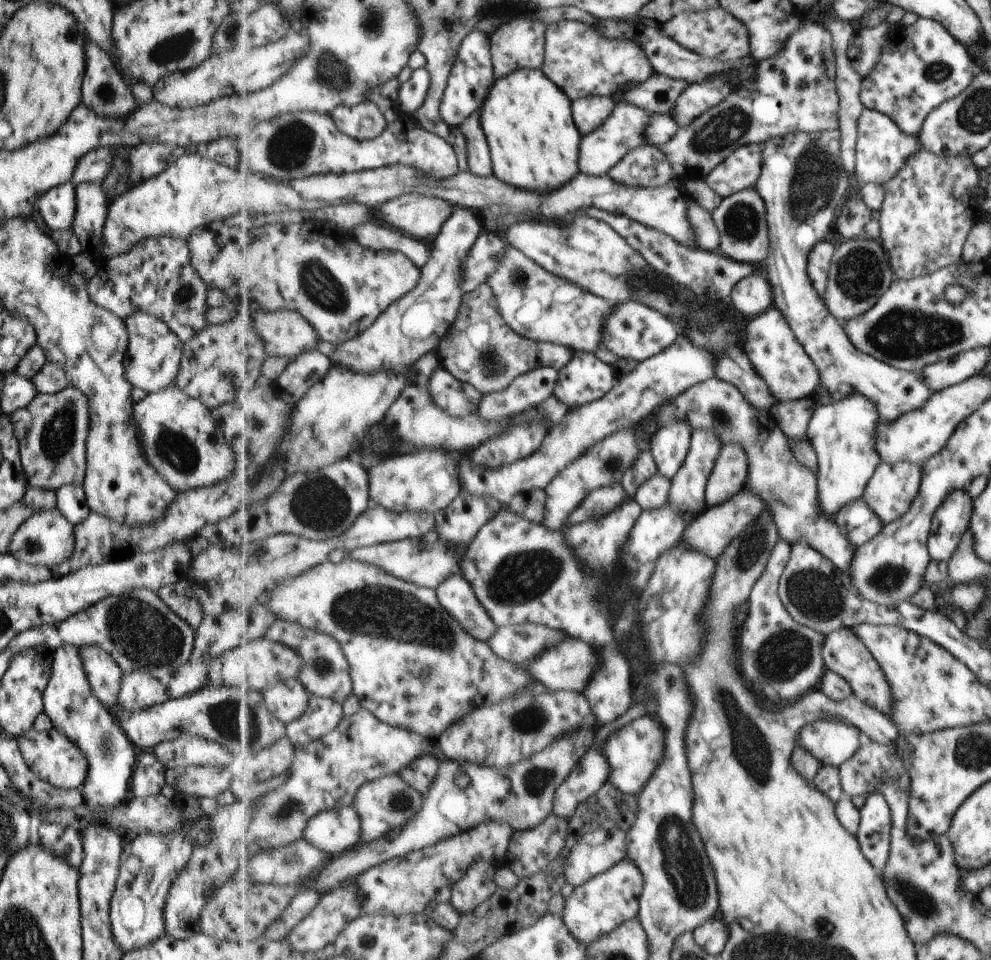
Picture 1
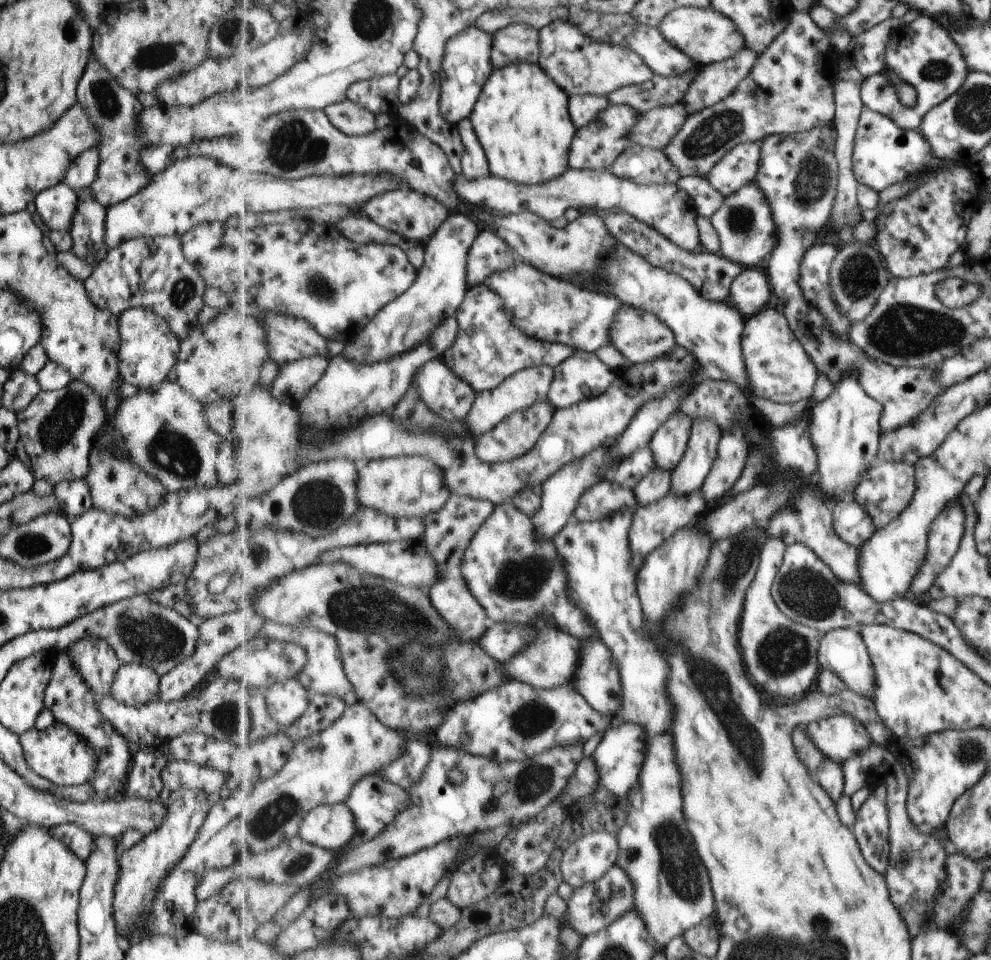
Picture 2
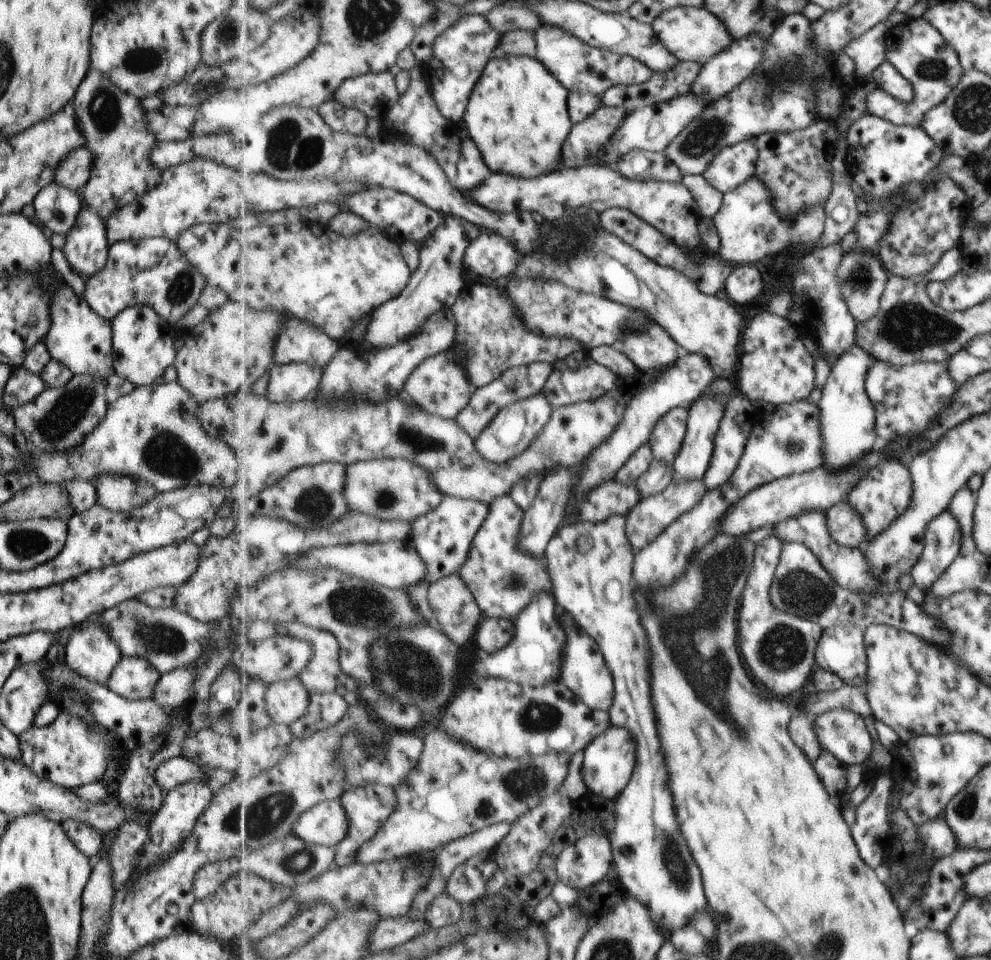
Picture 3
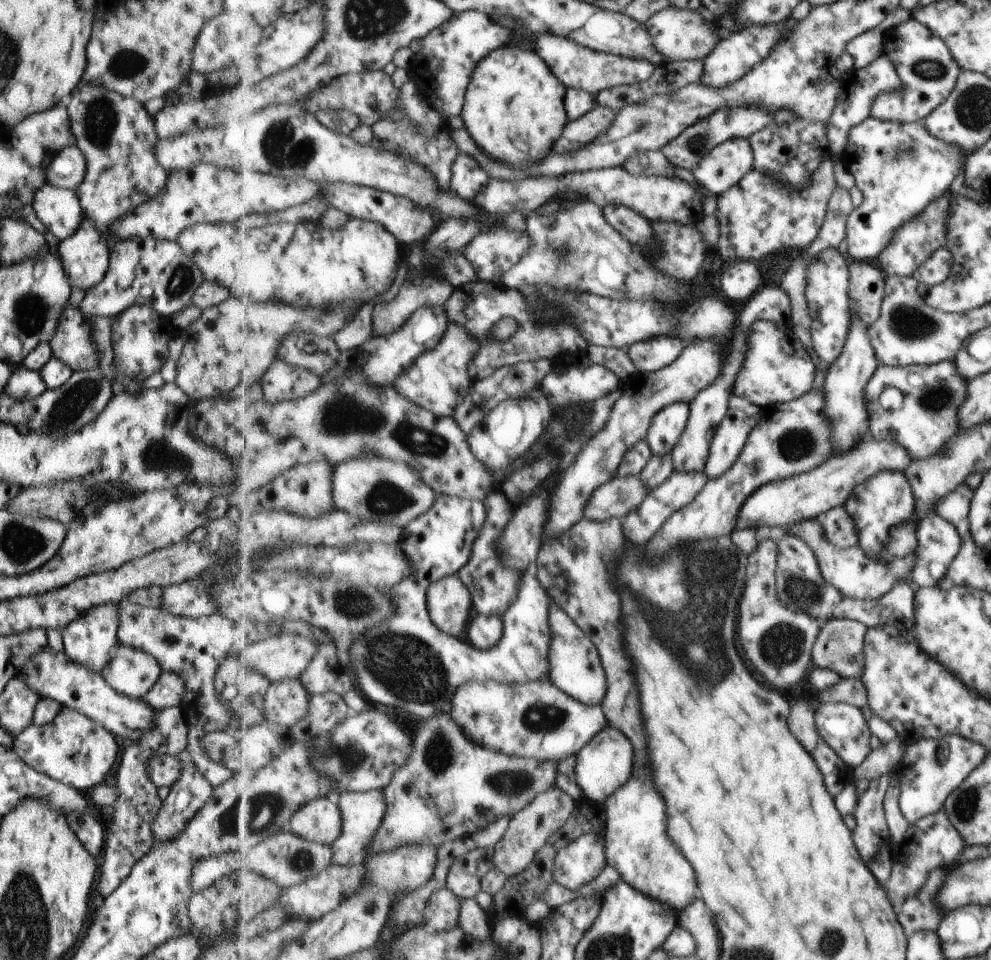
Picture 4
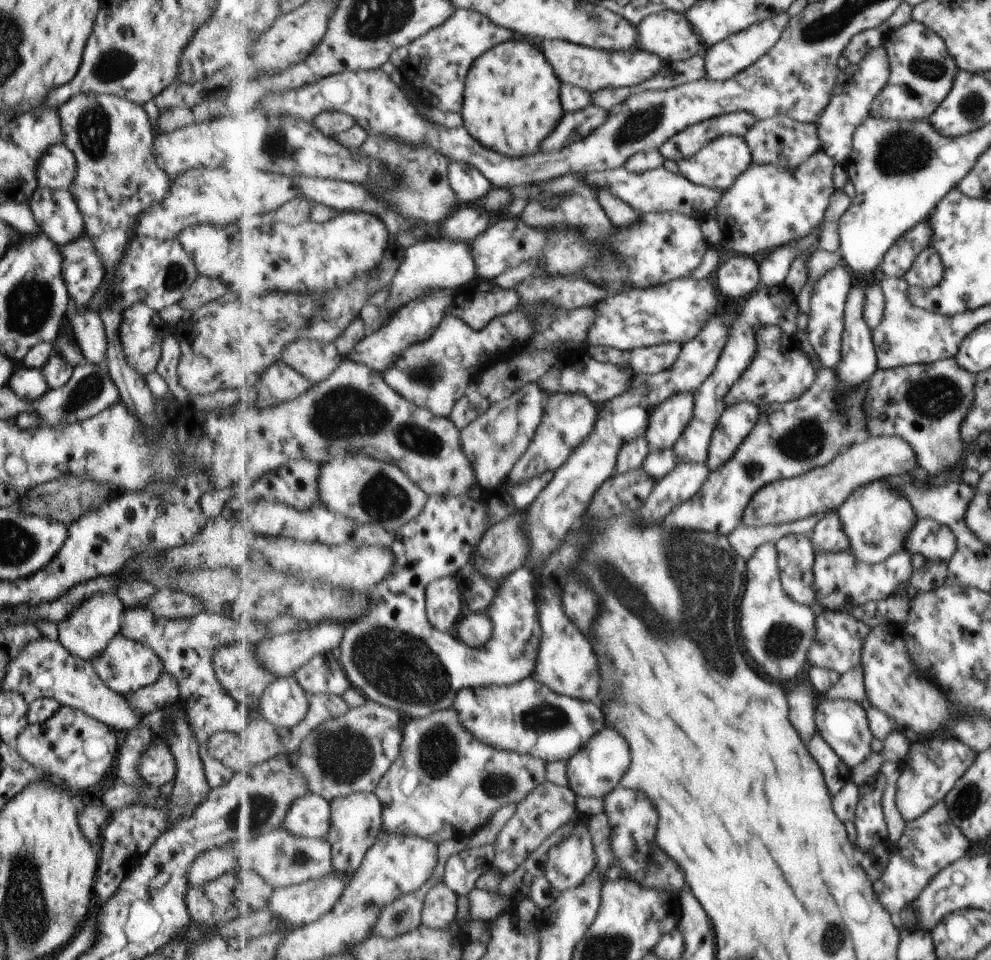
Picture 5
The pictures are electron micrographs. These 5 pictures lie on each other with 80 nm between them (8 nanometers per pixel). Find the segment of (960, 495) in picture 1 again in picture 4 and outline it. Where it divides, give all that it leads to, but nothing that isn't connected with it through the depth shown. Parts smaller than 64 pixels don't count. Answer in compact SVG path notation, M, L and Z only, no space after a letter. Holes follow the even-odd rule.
M931 513L919 520L917 539L911 580L919 589L935 587L958 553L958 532L947 520Z

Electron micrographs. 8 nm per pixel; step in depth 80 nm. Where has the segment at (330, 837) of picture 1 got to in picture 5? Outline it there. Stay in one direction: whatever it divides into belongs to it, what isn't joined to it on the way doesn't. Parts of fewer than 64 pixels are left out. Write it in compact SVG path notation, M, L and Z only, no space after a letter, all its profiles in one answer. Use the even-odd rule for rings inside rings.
M315 793L305 795L290 808L284 826L297 836L327 838L332 830L331 802Z

